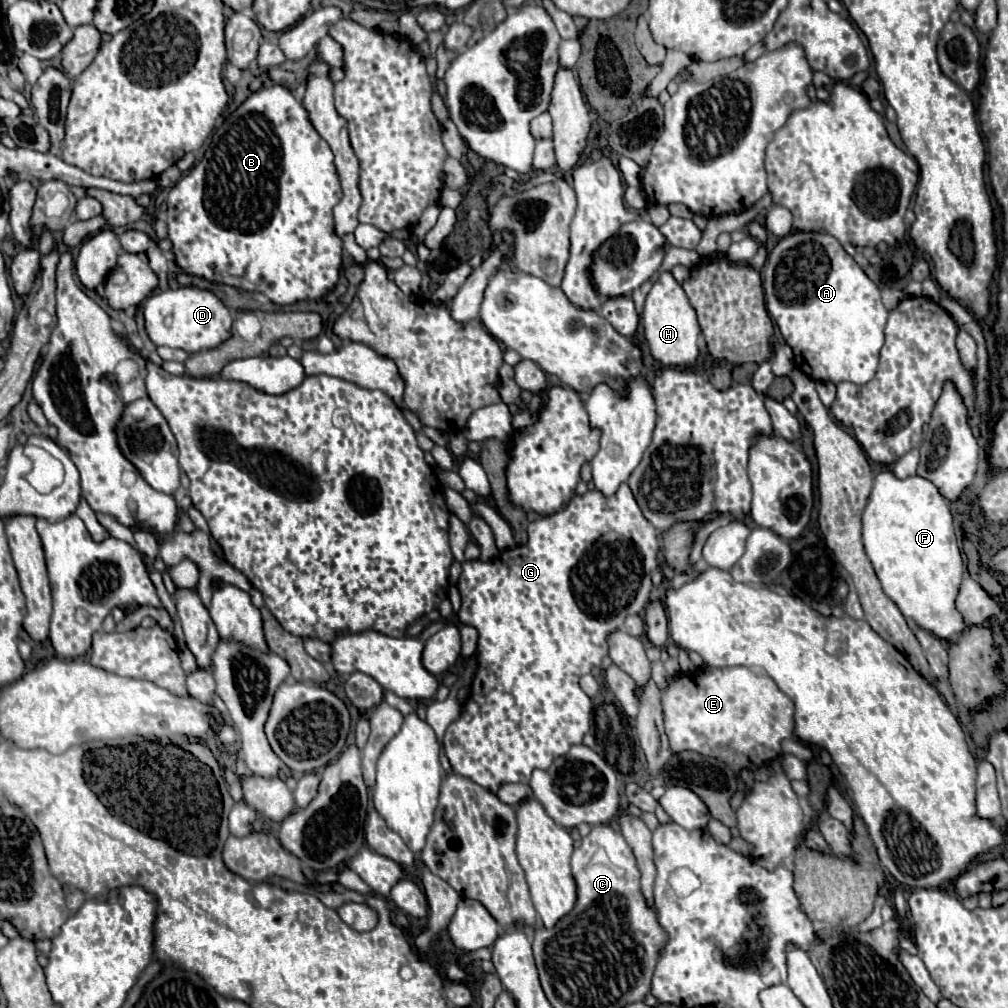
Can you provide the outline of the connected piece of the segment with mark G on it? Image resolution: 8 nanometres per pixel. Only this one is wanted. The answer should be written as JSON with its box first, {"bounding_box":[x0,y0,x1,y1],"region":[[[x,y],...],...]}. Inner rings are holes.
{"bounding_box":[443,483,661,793],"region":[[[623,483],[619,487],[619,491],[609,499],[605,499],[599,491],[593,489],[581,497],[575,495],[565,509],[529,523],[529,543],[527,545],[507,549],[491,561],[465,561],[463,563],[463,575],[459,577],[459,583],[457,583],[459,591],[461,591],[461,599],[463,599],[463,605],[459,609],[459,621],[465,625],[471,625],[479,631],[479,649],[477,649],[477,655],[479,655],[477,671],[479,673],[475,671],[475,677],[471,683],[471,695],[465,701],[459,719],[443,735],[443,749],[451,763],[453,773],[467,777],[467,779],[475,781],[477,785],[497,793],[499,787],[505,783],[529,783],[533,769],[547,771],[557,757],[565,755],[573,745],[583,743],[585,733],[591,729],[593,705],[591,705],[589,695],[579,687],[579,679],[581,679],[581,675],[591,673],[591,669],[595,665],[601,665],[603,657],[609,653],[607,637],[623,627],[625,617],[641,615],[645,611],[651,589],[653,589],[651,575],[655,569],[659,569],[659,563],[657,563],[659,551],[661,551],[661,543],[659,543],[657,529],[643,517],[633,493],[629,491],[627,483]]]}

